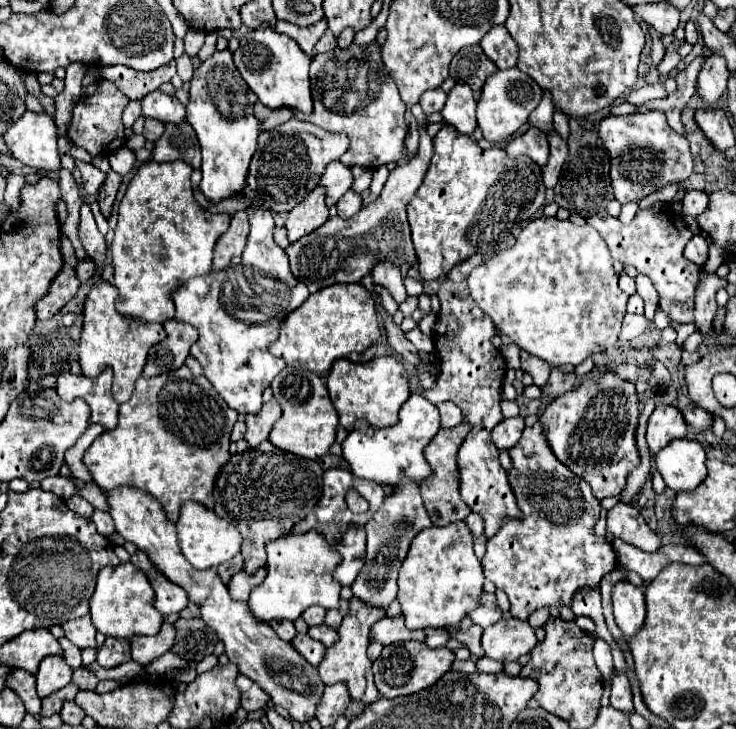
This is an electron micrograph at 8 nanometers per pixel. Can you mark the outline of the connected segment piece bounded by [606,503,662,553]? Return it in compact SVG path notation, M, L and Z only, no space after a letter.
M618 503L616 507L612 507L608 511L606 529L612 531L622 541L626 541L642 551L648 551L648 553L658 551L658 547L662 545L660 537L646 525L640 511L630 503Z

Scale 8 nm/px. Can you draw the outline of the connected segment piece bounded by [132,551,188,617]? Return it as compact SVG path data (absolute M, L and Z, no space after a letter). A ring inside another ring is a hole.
M138 551L136 555L132 555L132 563L138 565L146 573L146 577L148 577L152 589L154 589L154 607L164 617L174 615L174 613L180 613L188 605L186 591L180 589L178 585L170 583L160 571L156 571L156 567L152 567L150 559L146 557L146 553Z

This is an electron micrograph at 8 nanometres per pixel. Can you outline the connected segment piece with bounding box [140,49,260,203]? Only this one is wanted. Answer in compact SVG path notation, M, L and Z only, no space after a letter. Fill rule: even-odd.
M216 51L210 59L206 59L192 77L192 87L190 87L190 103L184 109L182 103L166 95L162 91L148 93L146 97L140 99L142 105L142 115L144 117L154 117L158 121L170 121L170 123L180 123L184 117L186 121L194 127L202 151L202 181L200 181L200 191L204 197L212 203L218 203L222 199L238 197L242 195L246 187L246 173L250 167L250 159L254 155L258 135L260 135L260 125L256 117L252 115L252 107L258 101L258 97L250 91L250 87L244 83L240 77L232 53L226 51Z

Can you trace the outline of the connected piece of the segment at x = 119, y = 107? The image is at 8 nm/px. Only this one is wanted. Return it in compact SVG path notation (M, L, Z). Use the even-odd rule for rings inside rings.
M100 81L98 91L92 97L84 97L74 105L74 115L70 121L68 137L74 145L84 147L90 155L108 155L124 145L124 125L122 125L122 111L130 103L130 99L116 89L110 81Z

